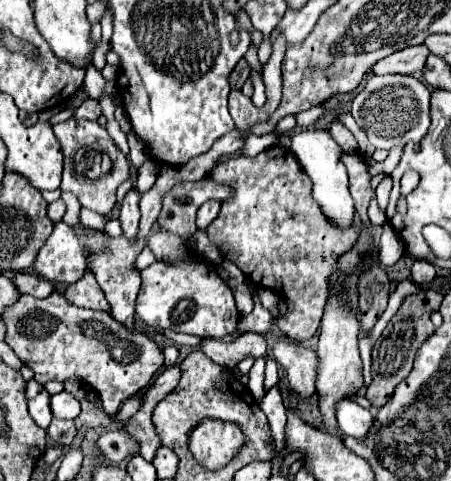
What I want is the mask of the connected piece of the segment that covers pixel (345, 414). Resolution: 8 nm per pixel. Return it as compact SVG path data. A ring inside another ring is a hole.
M344 399L338 403L338 425L344 431L344 435L354 437L354 439L364 439L374 425L374 417L368 409L360 407L352 399Z

